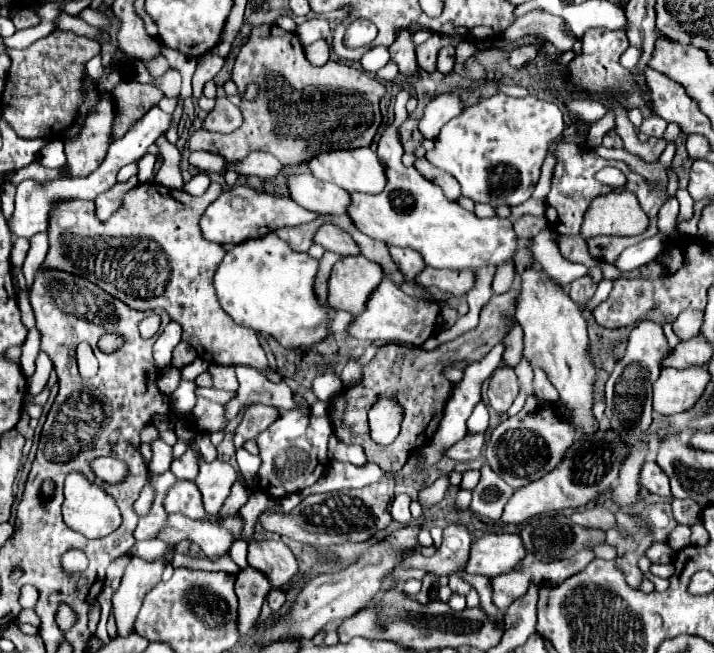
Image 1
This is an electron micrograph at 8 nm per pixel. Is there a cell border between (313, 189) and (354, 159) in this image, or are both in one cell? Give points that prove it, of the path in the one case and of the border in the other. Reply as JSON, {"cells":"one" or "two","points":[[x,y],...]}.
{"cells":"two","points":[[311,173],[315,178],[323,182],[332,182],[350,193]]}

